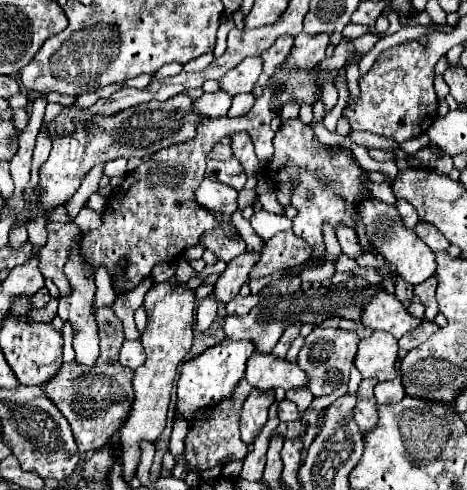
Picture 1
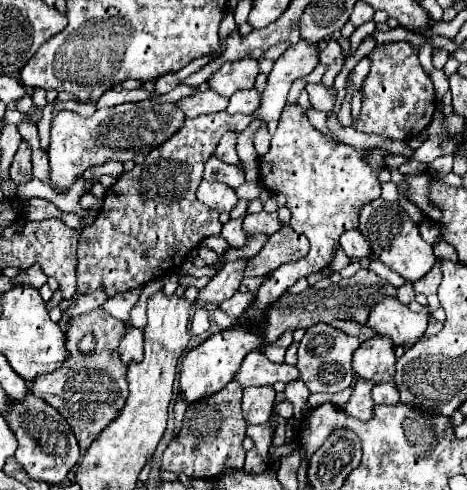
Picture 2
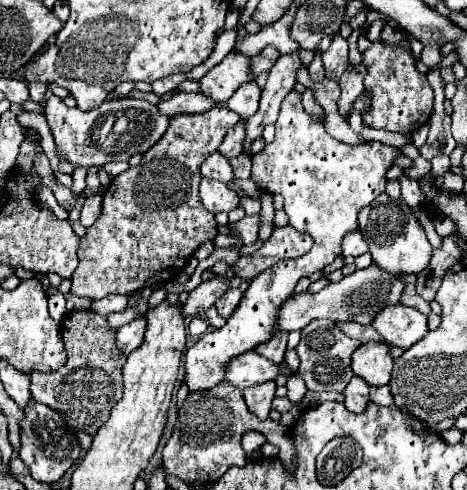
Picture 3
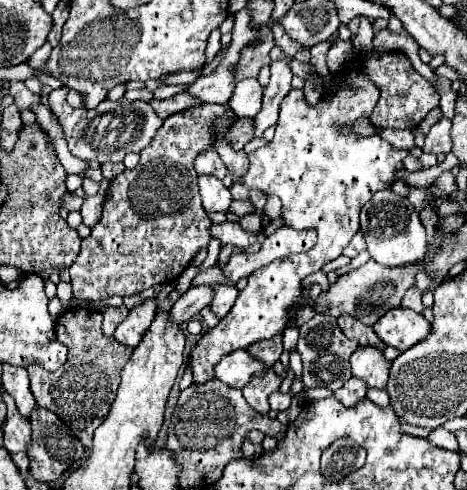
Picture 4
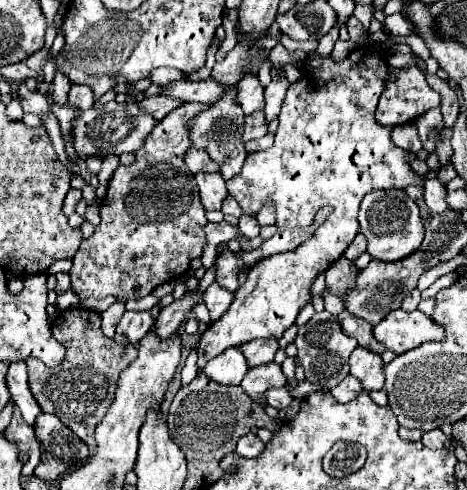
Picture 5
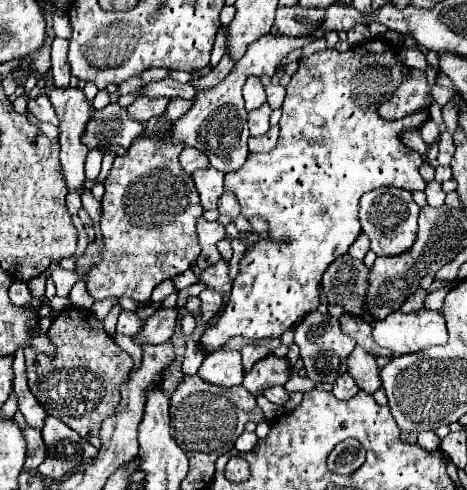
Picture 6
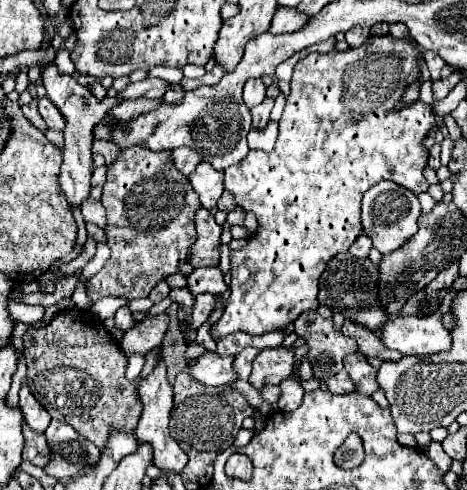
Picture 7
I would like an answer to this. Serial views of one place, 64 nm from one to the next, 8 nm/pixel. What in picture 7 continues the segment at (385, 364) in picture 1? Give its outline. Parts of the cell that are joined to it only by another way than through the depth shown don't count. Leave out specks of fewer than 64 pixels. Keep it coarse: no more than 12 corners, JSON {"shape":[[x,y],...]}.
{"shape":[[356,352],[344,358],[358,392],[372,396],[380,388],[378,370]]}

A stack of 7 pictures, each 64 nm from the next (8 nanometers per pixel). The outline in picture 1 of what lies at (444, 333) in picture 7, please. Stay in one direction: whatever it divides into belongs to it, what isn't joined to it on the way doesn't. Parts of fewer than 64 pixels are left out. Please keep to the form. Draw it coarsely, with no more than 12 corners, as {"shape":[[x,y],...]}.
{"shape":[[378,292],[360,322],[400,338],[422,324],[396,296]]}

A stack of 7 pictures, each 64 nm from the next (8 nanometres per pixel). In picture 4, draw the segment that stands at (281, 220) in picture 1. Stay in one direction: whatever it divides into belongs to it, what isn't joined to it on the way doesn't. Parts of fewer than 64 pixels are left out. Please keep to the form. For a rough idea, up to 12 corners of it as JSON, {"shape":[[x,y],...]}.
{"shape":[[238,222],[212,226],[212,236],[222,244],[252,246],[258,236]]}

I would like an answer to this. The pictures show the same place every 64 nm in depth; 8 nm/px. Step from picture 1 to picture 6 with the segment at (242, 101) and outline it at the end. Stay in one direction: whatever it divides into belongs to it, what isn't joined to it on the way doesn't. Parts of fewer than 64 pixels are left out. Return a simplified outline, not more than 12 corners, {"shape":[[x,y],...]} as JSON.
{"shape":[[258,76],[244,84],[246,112],[266,102],[264,86]]}

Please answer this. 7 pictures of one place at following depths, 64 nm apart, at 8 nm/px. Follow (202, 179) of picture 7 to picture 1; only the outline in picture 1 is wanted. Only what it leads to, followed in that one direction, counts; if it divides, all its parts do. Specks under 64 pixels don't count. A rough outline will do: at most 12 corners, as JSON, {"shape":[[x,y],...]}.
{"shape":[[202,180],[196,202],[234,214],[238,192],[232,186]]}

